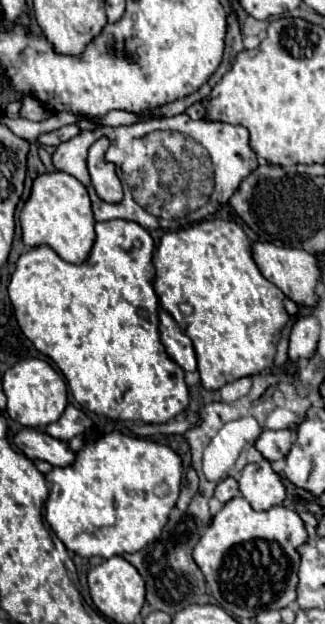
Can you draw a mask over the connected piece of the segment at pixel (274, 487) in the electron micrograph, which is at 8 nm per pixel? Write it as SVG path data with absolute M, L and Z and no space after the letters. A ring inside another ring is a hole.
M266 459L246 465L242 469L242 477L238 483L240 483L242 497L256 511L266 511L274 505L280 505L286 499L282 477L272 469L270 461Z

